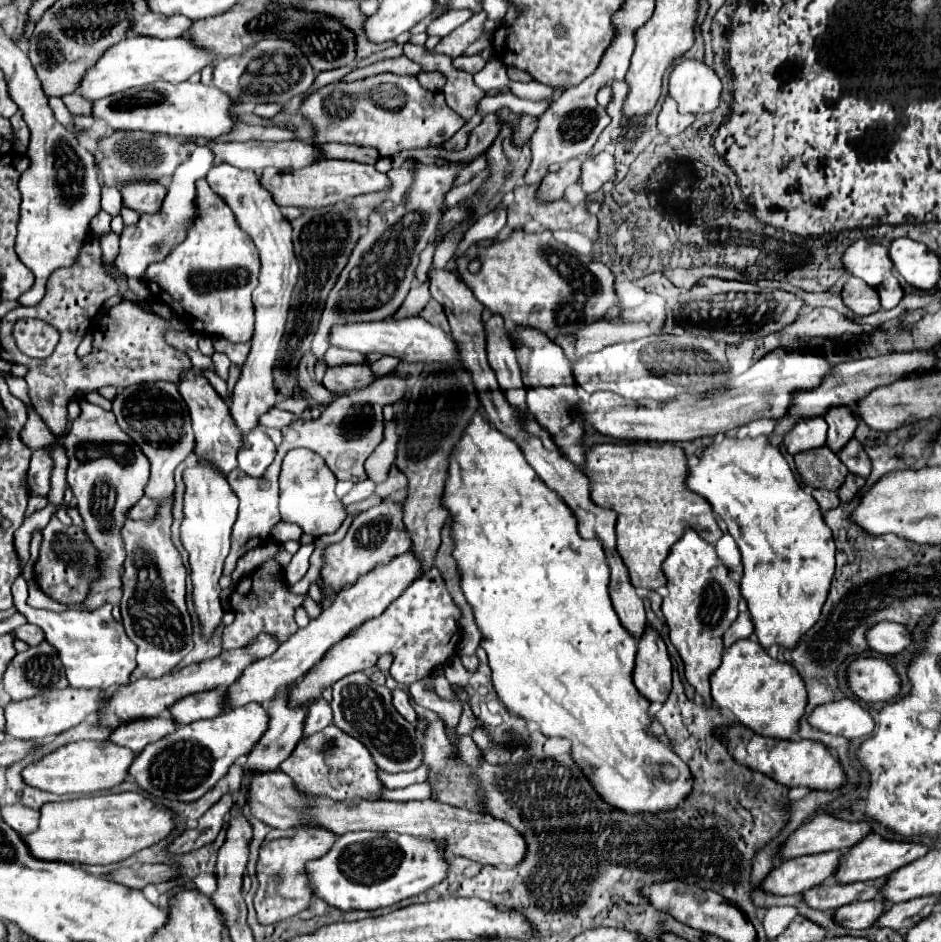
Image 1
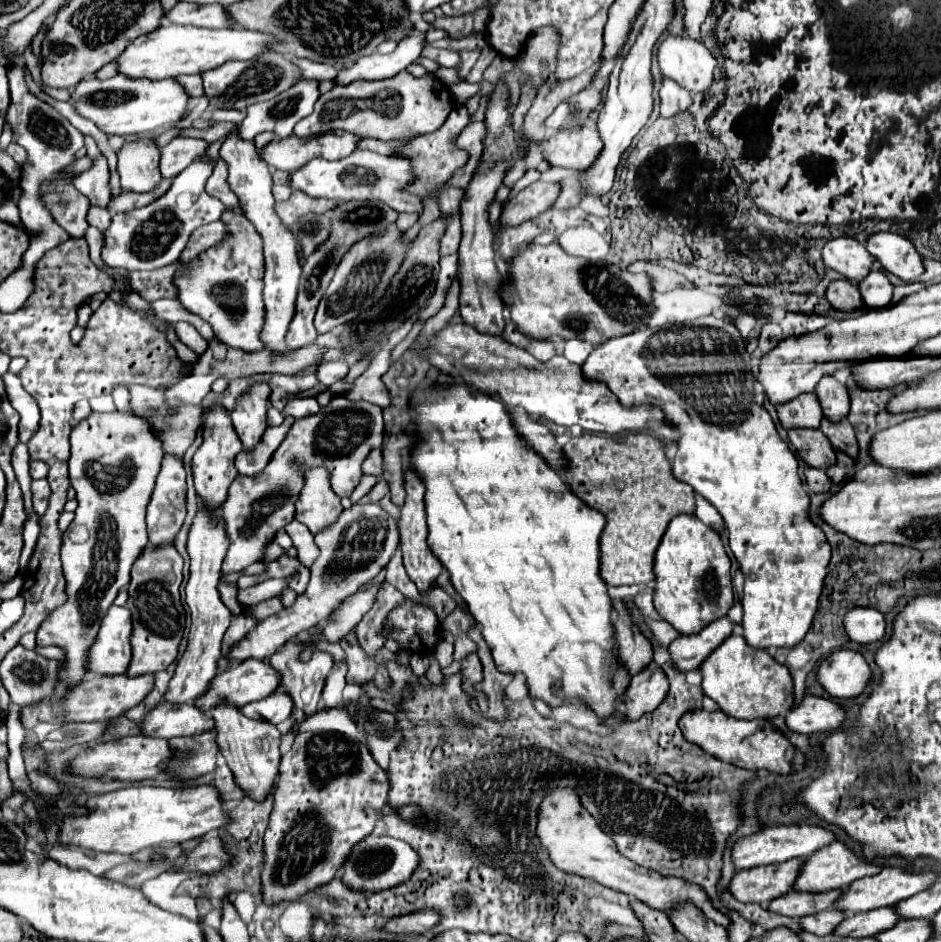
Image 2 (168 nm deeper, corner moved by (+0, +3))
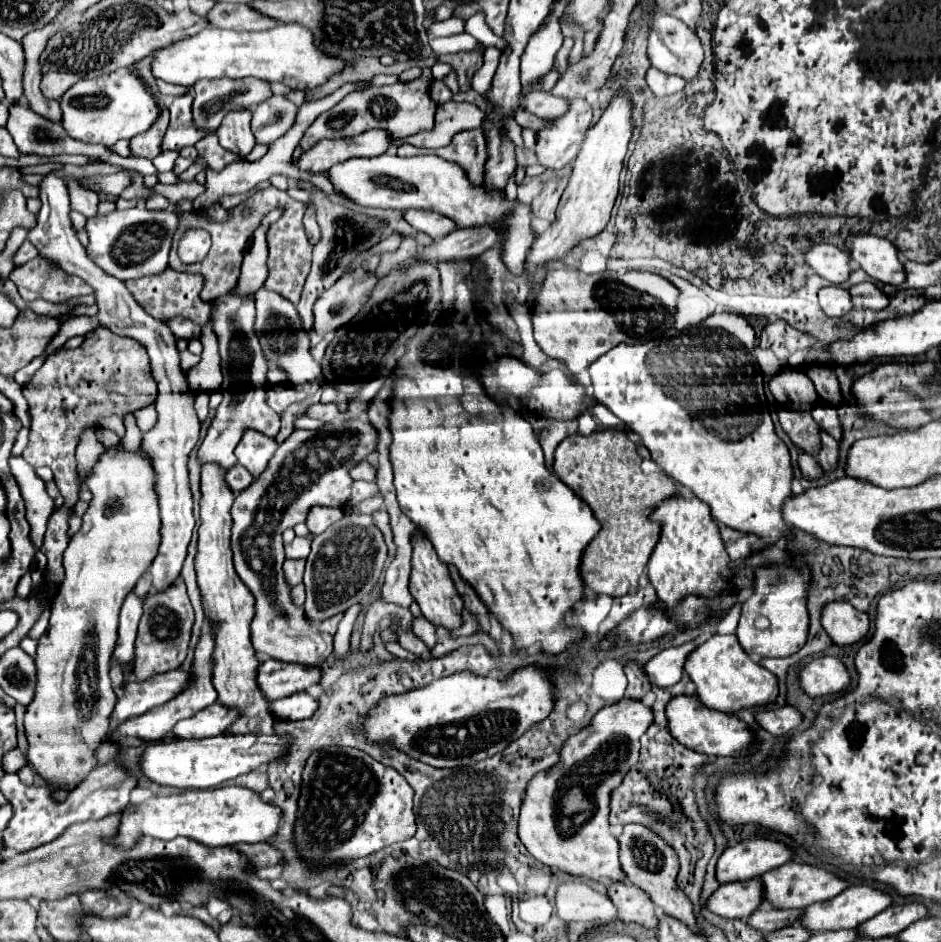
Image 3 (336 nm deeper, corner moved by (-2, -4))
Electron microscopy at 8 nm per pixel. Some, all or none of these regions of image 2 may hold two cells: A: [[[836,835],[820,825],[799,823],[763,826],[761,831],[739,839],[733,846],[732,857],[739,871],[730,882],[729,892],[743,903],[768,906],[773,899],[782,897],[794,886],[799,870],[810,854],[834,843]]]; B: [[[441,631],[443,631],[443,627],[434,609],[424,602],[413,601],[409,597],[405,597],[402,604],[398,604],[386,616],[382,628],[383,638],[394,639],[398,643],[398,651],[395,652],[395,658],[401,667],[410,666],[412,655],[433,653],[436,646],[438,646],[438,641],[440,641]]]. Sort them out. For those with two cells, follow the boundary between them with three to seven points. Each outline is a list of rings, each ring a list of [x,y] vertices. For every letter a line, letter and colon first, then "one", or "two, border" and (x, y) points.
A: two, border (805, 858), (802, 856), (792, 857), (782, 862), (763, 864), (739, 870)
B: one

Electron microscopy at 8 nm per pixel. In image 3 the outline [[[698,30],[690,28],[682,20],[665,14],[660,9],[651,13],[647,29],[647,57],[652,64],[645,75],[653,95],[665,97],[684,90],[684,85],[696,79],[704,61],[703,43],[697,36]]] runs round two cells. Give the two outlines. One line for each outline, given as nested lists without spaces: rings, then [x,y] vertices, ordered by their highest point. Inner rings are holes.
[[[655,9],[647,29],[647,57],[651,66],[686,81],[696,79],[704,61],[703,43],[697,33],[698,30],[690,28],[684,21]]]
[[[652,66],[648,68],[645,79],[653,95],[658,97],[676,95],[684,90],[684,85],[687,82],[680,76],[666,74]]]

